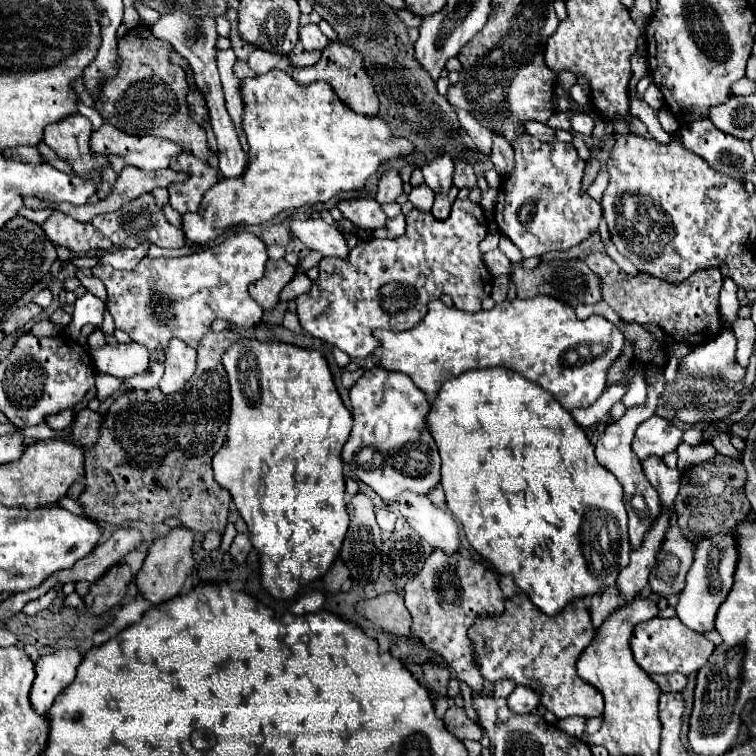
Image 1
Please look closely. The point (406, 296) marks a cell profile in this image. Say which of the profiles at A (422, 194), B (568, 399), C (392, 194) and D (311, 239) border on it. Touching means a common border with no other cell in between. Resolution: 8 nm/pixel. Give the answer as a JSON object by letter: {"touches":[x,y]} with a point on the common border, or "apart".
{"A":{"touches":[422,210]},"B":{"touches":[400,330]},"C":"apart","D":{"touches":[337,257]}}

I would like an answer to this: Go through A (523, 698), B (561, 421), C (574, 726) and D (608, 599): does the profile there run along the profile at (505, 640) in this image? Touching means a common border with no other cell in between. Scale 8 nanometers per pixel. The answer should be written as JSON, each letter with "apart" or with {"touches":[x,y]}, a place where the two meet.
{"A":{"touches":[532,689]},"B":{"touches":[543,611]},"C":{"touches":[572,716]},"D":{"touches":[590,616]}}

